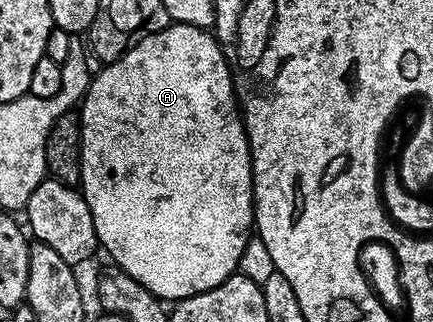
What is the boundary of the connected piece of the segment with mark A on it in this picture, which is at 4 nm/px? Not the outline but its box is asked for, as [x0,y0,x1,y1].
[79,22,253,301]

